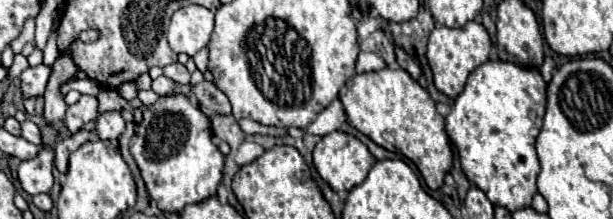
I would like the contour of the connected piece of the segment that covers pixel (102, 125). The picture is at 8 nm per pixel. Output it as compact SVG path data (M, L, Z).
M118 111L100 113L96 119L96 131L100 139L118 139L124 133L124 119Z

